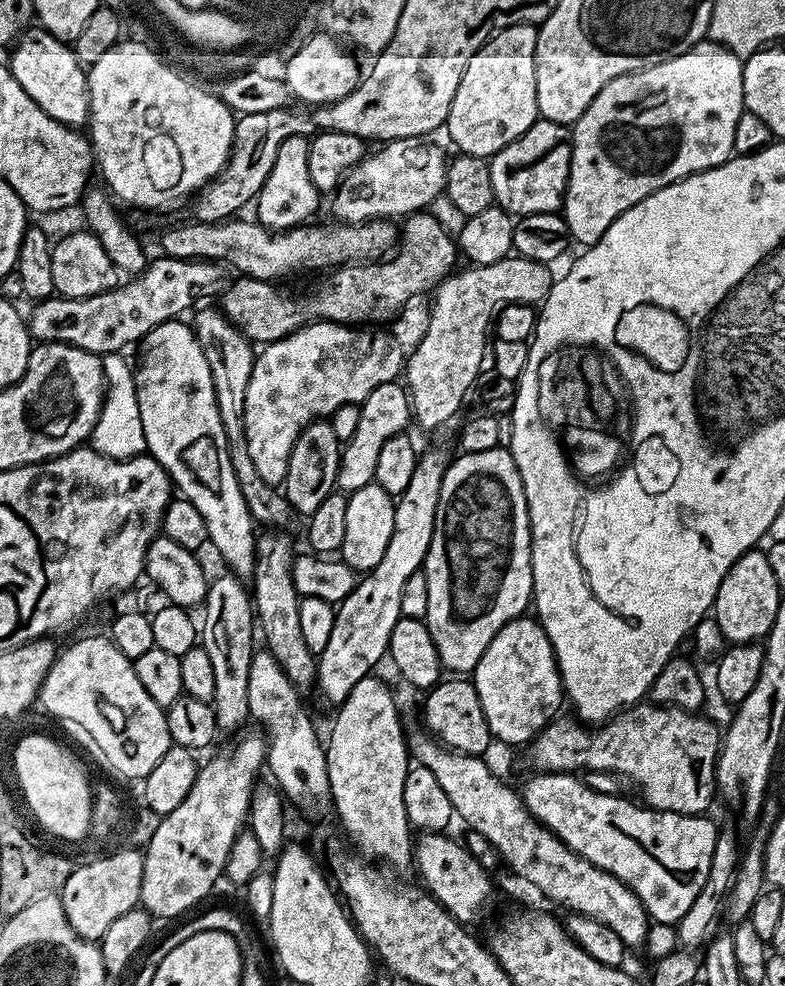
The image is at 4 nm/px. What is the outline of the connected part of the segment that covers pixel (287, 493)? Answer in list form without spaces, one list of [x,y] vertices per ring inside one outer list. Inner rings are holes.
[[[321,418],[307,424],[294,442],[294,450],[290,450],[290,462],[286,466],[286,478],[282,485],[285,498],[290,502],[293,513],[307,518],[326,502],[331,492],[337,491],[336,479],[340,465],[342,442],[338,434],[334,434],[334,426],[327,419]]]

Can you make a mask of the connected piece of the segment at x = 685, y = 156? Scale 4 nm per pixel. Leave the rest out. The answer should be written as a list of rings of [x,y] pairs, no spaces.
[[[705,38],[686,54],[678,54],[658,66],[614,78],[586,106],[586,114],[571,125],[572,157],[568,188],[564,191],[562,215],[568,235],[580,246],[591,246],[630,206],[638,206],[642,198],[650,198],[658,190],[674,182],[724,164],[733,155],[734,130],[738,118],[745,112],[742,90],[741,57],[724,45]]]

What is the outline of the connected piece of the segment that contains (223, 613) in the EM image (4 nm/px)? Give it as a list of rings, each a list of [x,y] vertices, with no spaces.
[[[211,542],[205,544],[199,558],[202,570],[210,578],[208,597],[202,605],[202,647],[214,670],[214,698],[210,703],[216,715],[217,729],[221,733],[239,733],[245,727],[243,724],[250,720],[250,698],[246,685],[250,683],[250,662],[254,651],[254,600],[245,581],[224,565],[222,554],[218,554],[218,546]]]

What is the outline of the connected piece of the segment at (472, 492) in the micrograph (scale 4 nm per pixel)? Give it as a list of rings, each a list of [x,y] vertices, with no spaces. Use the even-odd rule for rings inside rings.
[[[491,448],[490,450],[481,450],[479,454],[460,454],[449,463],[448,469],[444,472],[442,478],[442,494],[438,494],[438,514],[434,518],[434,538],[430,538],[430,550],[426,554],[424,559],[423,571],[426,574],[426,586],[430,586],[430,599],[426,601],[426,614],[424,615],[423,621],[428,625],[430,630],[430,638],[434,638],[434,646],[438,650],[438,658],[440,659],[441,669],[450,671],[452,674],[471,674],[475,672],[478,662],[482,658],[482,654],[486,654],[486,646],[490,646],[490,642],[494,638],[494,634],[498,630],[502,630],[502,626],[506,626],[506,622],[516,620],[520,616],[525,615],[529,611],[530,605],[533,603],[532,598],[532,535],[530,534],[530,522],[528,521],[528,499],[524,493],[524,487],[522,486],[522,478],[520,477],[520,471],[518,466],[514,462],[511,451],[507,448]]]

